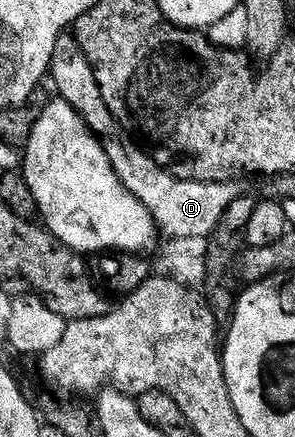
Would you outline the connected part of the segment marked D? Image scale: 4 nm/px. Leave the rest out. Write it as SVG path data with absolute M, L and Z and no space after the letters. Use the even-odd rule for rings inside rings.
M64 34L57 38L49 76L50 79L55 79L55 88L59 91L56 93L82 114L91 131L102 140L113 170L121 178L123 185L150 210L158 229L162 233L164 231L166 237L210 237L217 222L221 222L221 214L225 214L225 210L229 208L229 202L244 195L245 188L239 182L216 182L198 178L182 180L181 177L166 172L145 149L138 148L127 137L128 129L119 123L105 104L95 70L74 35Z

